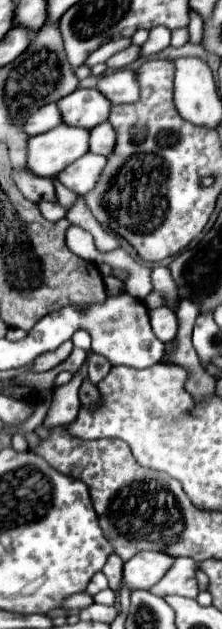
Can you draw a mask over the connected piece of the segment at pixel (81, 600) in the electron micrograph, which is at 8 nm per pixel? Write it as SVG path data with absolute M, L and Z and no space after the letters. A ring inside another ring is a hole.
M75 593L75 597L69 597L67 603L63 603L65 609L77 609L77 607L87 607L93 603L93 597L89 597L87 593Z

